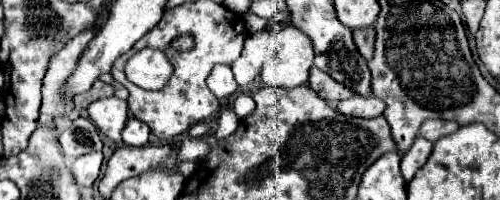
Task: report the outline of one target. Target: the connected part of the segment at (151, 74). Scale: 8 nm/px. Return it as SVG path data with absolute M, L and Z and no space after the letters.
M143 48L125 64L125 76L129 82L145 90L161 90L173 74L173 66L161 50Z

